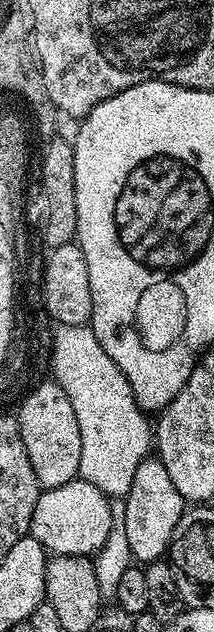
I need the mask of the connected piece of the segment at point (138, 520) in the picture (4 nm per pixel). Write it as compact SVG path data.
M147 456L142 460L136 473L132 476L131 489L124 496L126 510L120 519L124 527L124 535L128 535L130 556L135 562L149 563L167 556L172 531L176 531L176 523L180 523L184 512L184 502L180 491L172 484L172 478L164 463L157 456Z

